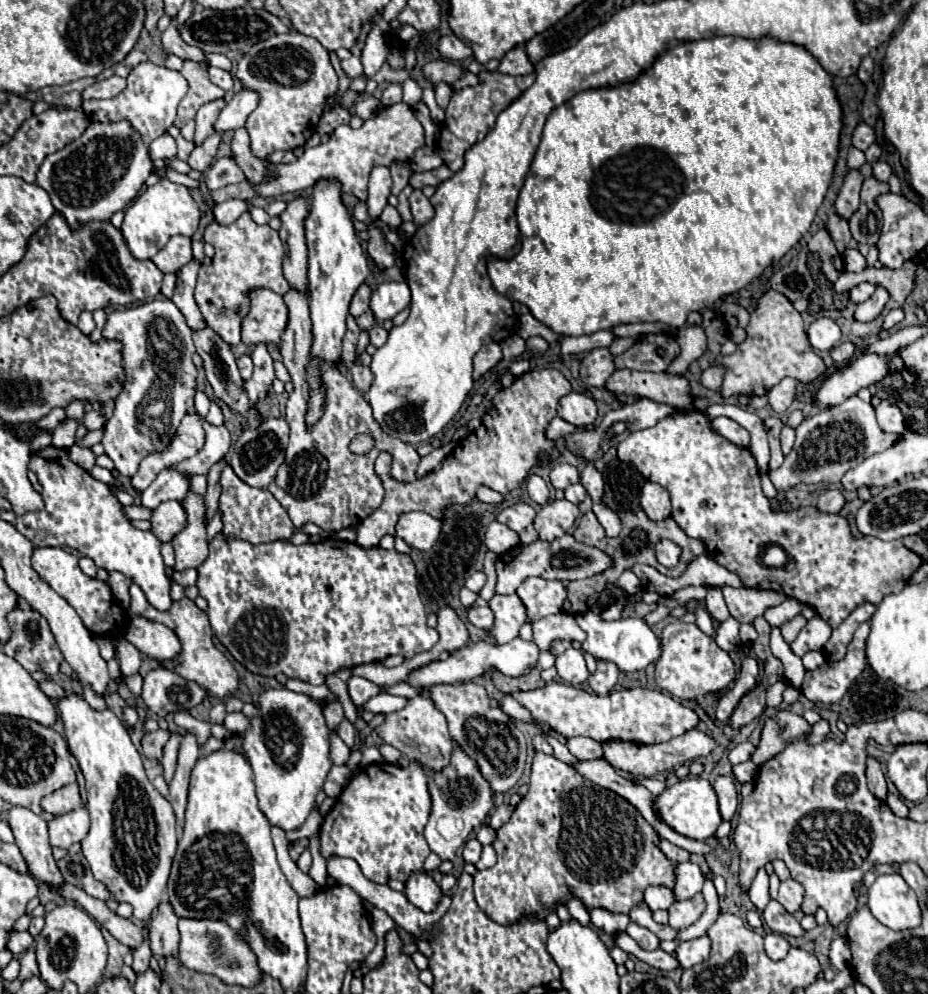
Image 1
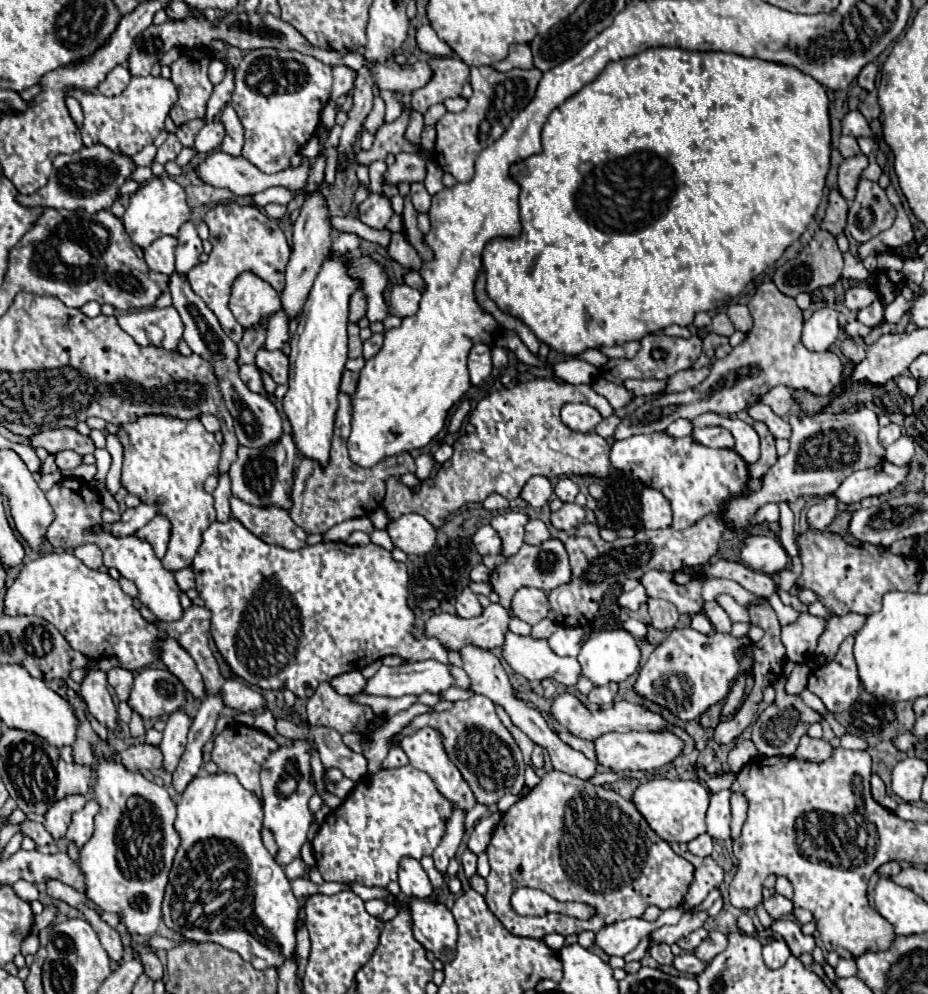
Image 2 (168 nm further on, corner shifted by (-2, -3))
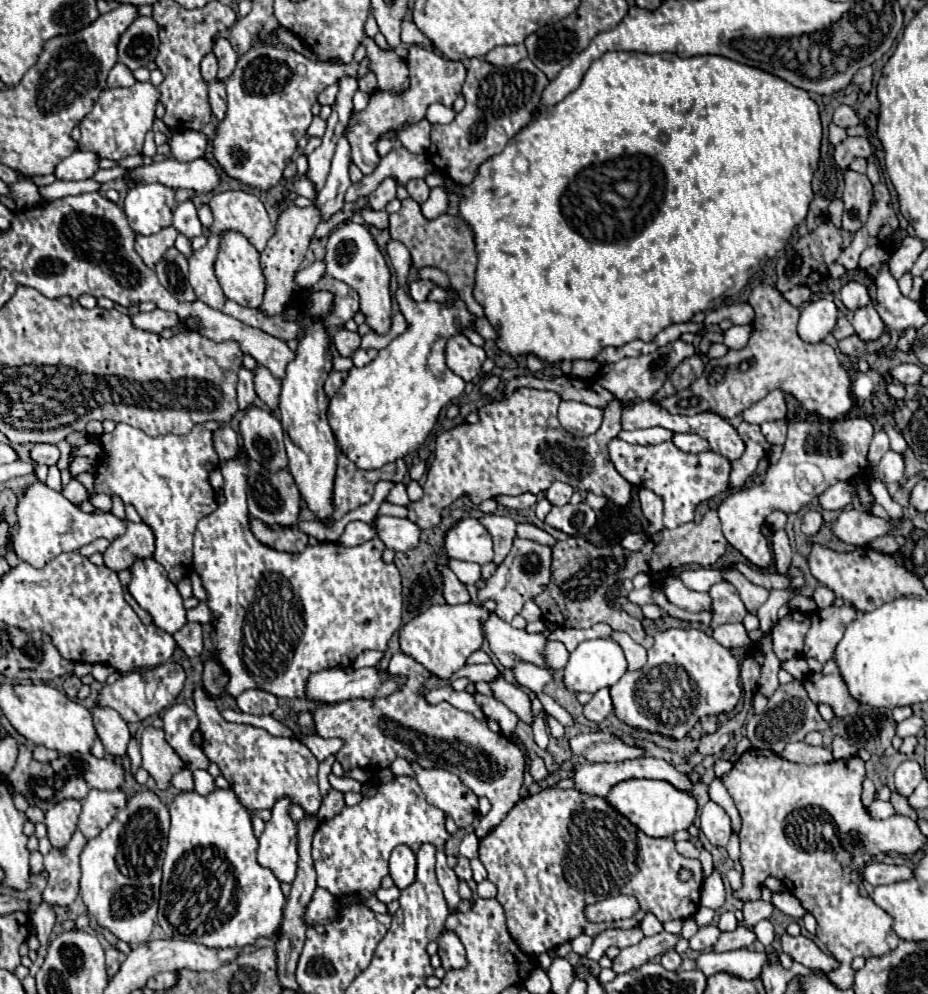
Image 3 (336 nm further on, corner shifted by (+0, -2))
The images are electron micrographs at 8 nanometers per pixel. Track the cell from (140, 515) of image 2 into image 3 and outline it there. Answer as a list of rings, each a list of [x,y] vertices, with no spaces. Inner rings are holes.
[[[33,482],[19,494],[17,502],[17,518],[19,518],[19,530],[15,532],[15,554],[29,562],[35,568],[45,566],[49,560],[63,552],[79,550],[81,546],[97,540],[107,538],[113,541],[125,534],[127,526],[123,520],[113,516],[111,512],[84,513],[75,504],[68,501],[60,492],[47,488],[45,484]]]

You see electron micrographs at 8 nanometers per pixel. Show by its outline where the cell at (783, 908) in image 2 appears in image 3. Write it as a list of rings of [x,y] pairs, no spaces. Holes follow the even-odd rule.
[[[763,900],[745,902],[745,906],[743,906],[743,916],[745,916],[745,920],[743,920],[741,924],[755,926],[759,920],[767,920],[767,918],[771,918],[773,910],[775,910],[773,902],[763,902]]]

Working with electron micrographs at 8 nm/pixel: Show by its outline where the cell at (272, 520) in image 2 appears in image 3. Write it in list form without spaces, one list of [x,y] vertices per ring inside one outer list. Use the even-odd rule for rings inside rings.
[[[251,518],[251,532],[255,534],[255,538],[275,550],[283,550],[283,552],[303,552],[307,546],[307,534],[301,532],[299,528],[279,528],[273,530],[269,528],[265,522]]]

